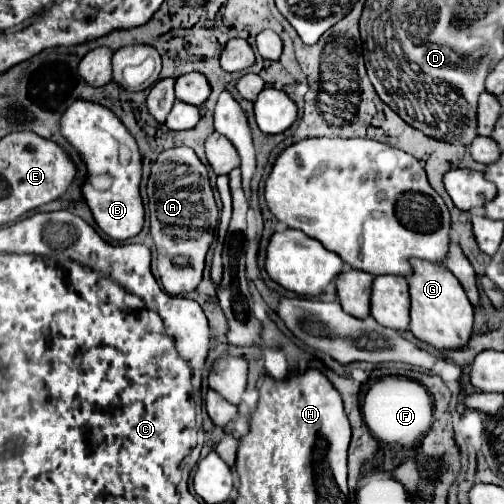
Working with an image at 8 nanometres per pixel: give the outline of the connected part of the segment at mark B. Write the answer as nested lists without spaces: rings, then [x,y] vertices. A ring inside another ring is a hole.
[[[73,102],[61,118],[61,134],[73,144],[87,164],[87,182],[83,184],[83,196],[93,212],[97,226],[113,240],[127,240],[141,232],[145,222],[145,206],[141,200],[141,176],[143,158],[137,142],[125,130],[125,124],[113,110],[107,110],[95,102]],[[99,176],[107,176],[111,184],[107,188],[97,184]]]

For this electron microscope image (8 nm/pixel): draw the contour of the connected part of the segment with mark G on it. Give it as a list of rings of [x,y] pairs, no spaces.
[[[411,260],[413,274],[407,278],[409,294],[411,294],[411,324],[409,330],[415,338],[427,342],[437,350],[457,350],[467,348],[473,334],[475,308],[469,298],[465,298],[465,290],[447,268],[435,266],[433,262]]]

